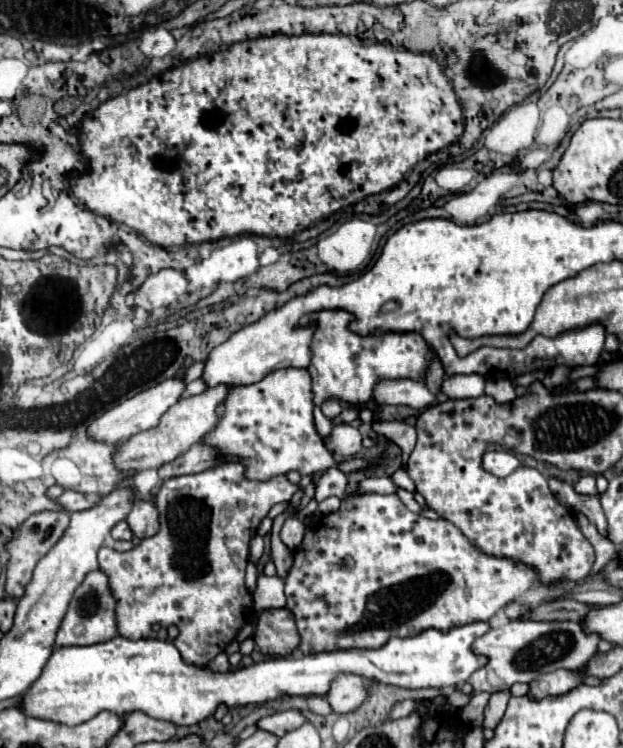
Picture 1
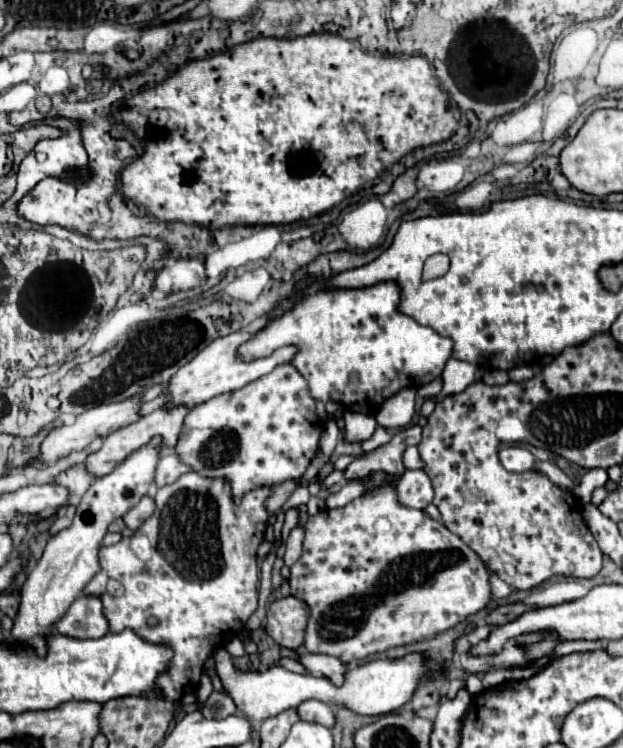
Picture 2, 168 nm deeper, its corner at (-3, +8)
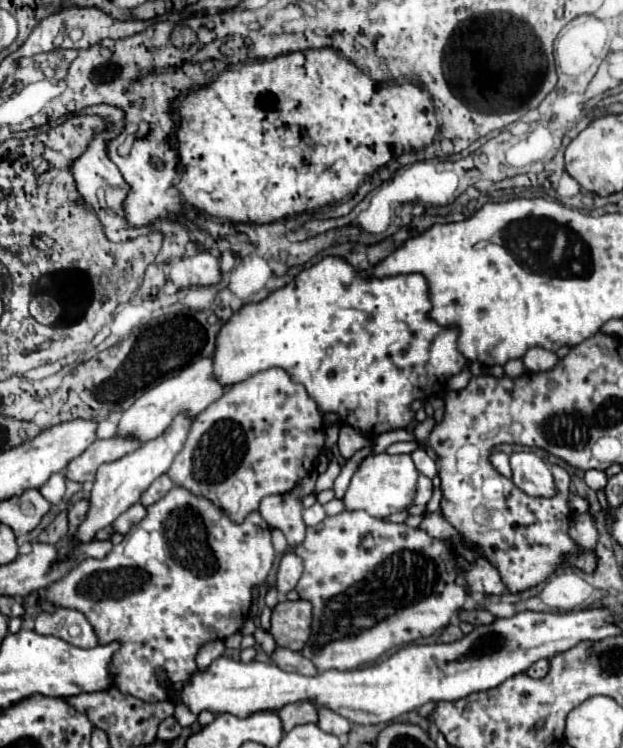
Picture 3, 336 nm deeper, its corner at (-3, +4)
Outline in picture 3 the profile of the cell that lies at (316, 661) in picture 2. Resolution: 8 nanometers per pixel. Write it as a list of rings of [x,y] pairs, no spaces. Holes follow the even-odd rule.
[[[277,646],[269,658],[271,658],[271,662],[273,662],[275,666],[279,666],[281,670],[297,672],[297,674],[303,674],[303,676],[317,674],[313,662],[307,660],[307,658],[303,658],[301,652],[293,652],[293,650],[287,650],[287,648]]]

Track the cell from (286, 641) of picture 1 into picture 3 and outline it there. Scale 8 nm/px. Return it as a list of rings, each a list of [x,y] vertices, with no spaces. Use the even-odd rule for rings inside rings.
[[[281,602],[275,606],[271,616],[271,634],[283,648],[299,652],[311,632],[311,602]]]

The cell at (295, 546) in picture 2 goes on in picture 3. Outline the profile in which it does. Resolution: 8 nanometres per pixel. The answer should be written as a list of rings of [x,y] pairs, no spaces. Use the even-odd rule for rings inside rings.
[[[287,552],[281,562],[279,562],[279,570],[277,570],[277,592],[281,596],[285,596],[287,592],[291,592],[303,572],[303,562],[299,562],[299,556],[293,552]]]

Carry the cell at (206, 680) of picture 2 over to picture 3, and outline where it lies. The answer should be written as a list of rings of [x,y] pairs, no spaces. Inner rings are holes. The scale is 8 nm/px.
[[[179,704],[179,706],[175,706],[175,714],[173,714],[173,718],[175,718],[183,728],[189,728],[189,726],[197,720],[197,714],[191,714],[191,712],[187,710],[187,706]]]

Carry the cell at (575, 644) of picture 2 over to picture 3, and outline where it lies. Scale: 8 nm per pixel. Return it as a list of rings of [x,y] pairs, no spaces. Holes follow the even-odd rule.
[[[545,658],[537,660],[537,662],[527,670],[527,674],[529,674],[531,678],[543,678],[547,672],[549,672],[549,662],[547,662]]]

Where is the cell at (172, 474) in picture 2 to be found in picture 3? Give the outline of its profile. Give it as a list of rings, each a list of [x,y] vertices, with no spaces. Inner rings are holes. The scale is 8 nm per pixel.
[[[163,474],[163,476],[159,476],[143,494],[141,494],[141,504],[143,506],[151,506],[153,502],[157,502],[159,498],[163,498],[169,490],[173,488],[173,482],[171,482],[171,478],[167,476],[167,474]]]

